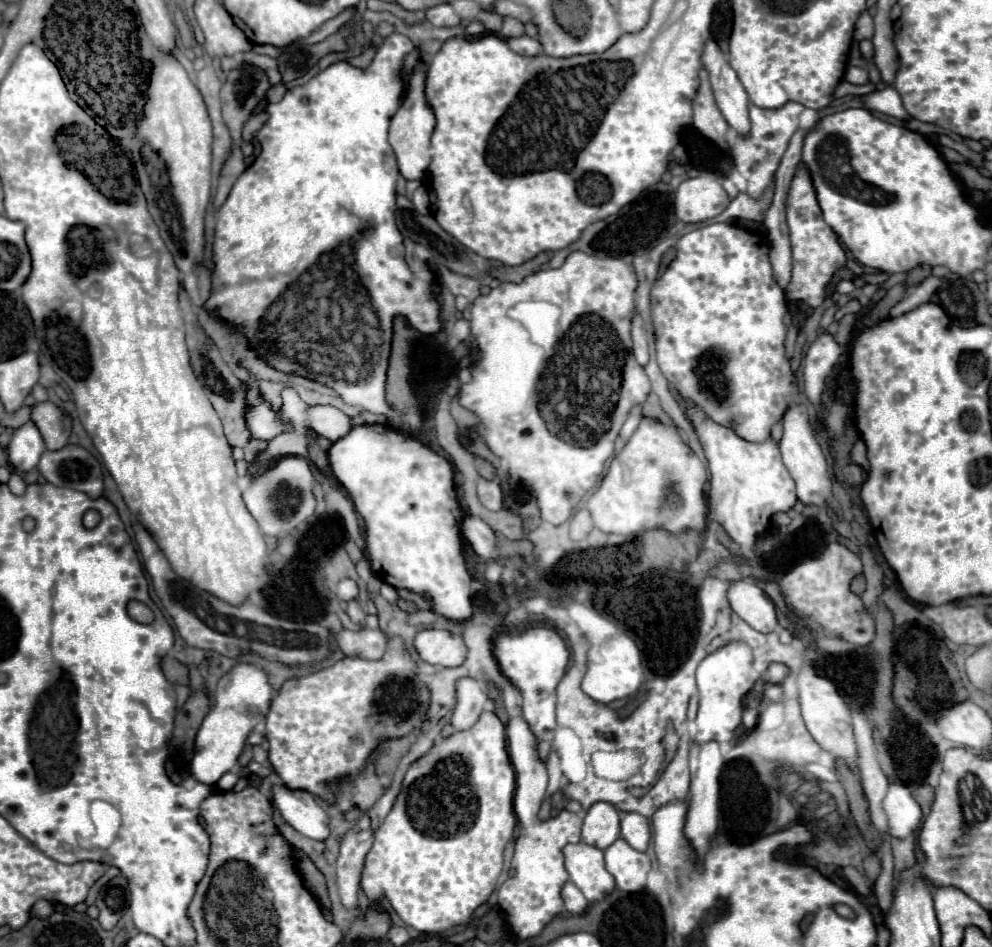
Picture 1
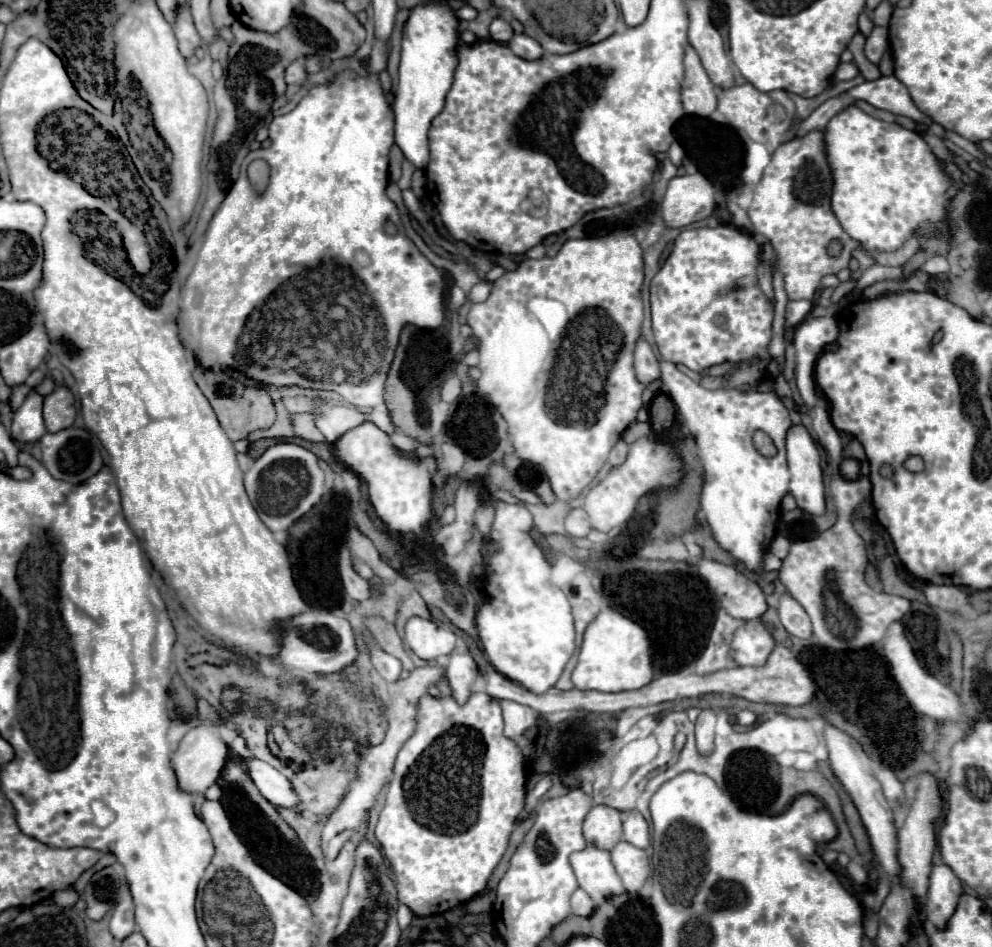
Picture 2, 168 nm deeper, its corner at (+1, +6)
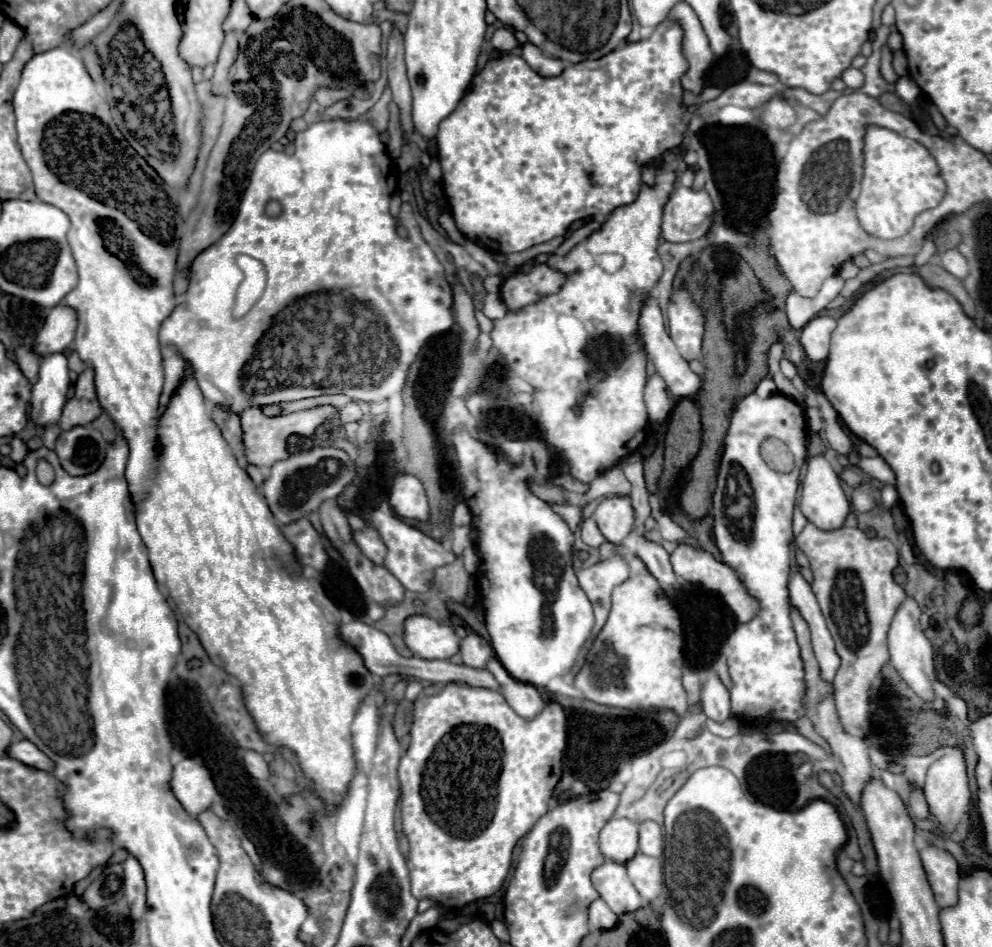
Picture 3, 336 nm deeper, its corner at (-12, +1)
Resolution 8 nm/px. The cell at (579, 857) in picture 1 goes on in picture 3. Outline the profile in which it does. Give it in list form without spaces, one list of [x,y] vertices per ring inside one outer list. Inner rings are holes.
[[[606,861],[592,873],[592,883],[608,907],[616,913],[630,913],[642,907],[642,899],[632,887],[632,881],[626,875],[626,867],[614,861]]]

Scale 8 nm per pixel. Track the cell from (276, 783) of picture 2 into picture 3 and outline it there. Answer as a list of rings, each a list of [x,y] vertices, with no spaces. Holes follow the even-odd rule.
[[[244,751],[244,765],[246,765],[246,771],[256,777],[256,779],[268,779],[268,765],[264,761],[264,757],[256,751]]]

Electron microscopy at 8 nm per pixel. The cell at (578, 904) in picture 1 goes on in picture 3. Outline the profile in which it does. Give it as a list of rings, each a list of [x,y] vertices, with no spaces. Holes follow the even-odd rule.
[[[596,899],[590,905],[590,925],[592,929],[612,929],[618,923],[618,915],[602,901]]]

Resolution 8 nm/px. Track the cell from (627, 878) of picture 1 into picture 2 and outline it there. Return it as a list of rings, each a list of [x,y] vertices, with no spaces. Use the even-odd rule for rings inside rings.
[[[617,842],[611,850],[611,862],[623,880],[629,894],[635,894],[649,876],[649,856],[645,850],[631,846],[629,842]]]

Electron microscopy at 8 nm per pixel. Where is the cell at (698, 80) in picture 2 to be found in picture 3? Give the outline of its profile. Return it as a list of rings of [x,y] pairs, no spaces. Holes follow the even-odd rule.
[[[684,1],[676,3],[676,7],[672,7],[672,11],[668,13],[668,19],[676,21],[684,31],[682,53],[688,61],[688,71],[682,75],[680,83],[684,89],[700,93],[700,89],[704,85],[704,73],[714,59],[714,53],[710,49],[702,23],[700,23],[698,15],[692,11],[692,7],[688,7],[688,3],[684,3]]]

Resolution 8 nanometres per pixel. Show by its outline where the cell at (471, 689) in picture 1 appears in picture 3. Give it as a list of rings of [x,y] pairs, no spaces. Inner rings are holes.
[[[468,633],[460,643],[460,653],[462,653],[464,665],[482,669],[494,651],[492,651],[492,645],[484,637],[476,633]]]

